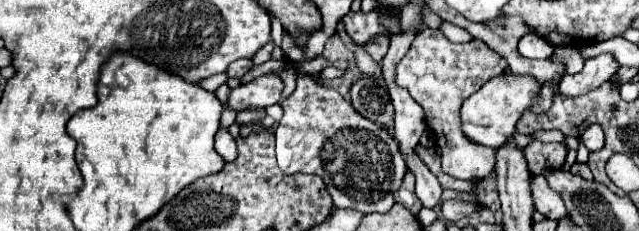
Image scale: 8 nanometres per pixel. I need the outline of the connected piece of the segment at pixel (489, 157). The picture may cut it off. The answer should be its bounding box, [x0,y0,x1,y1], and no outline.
[396,27,508,181]

